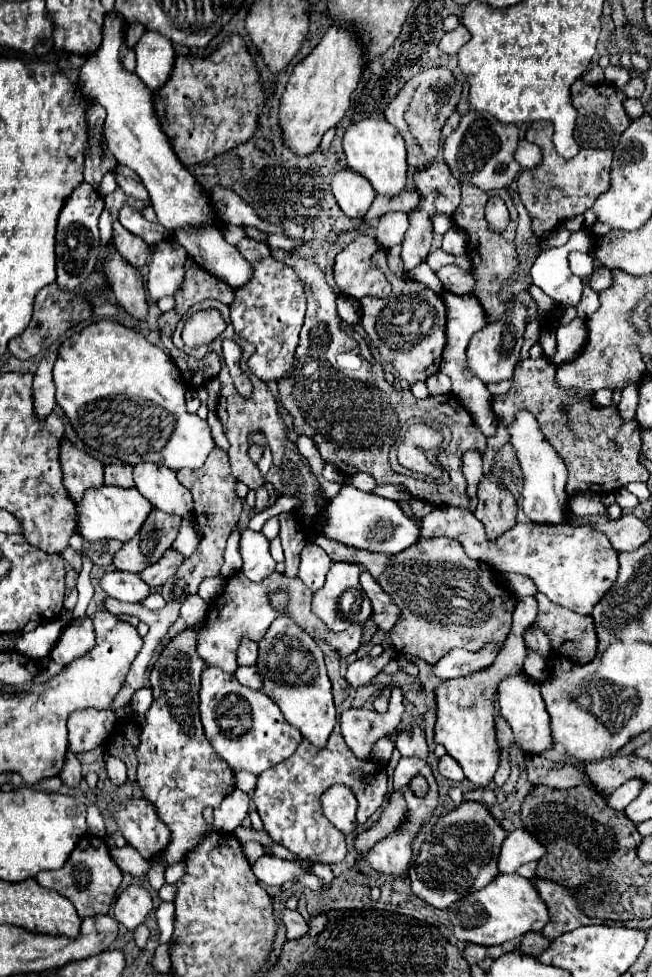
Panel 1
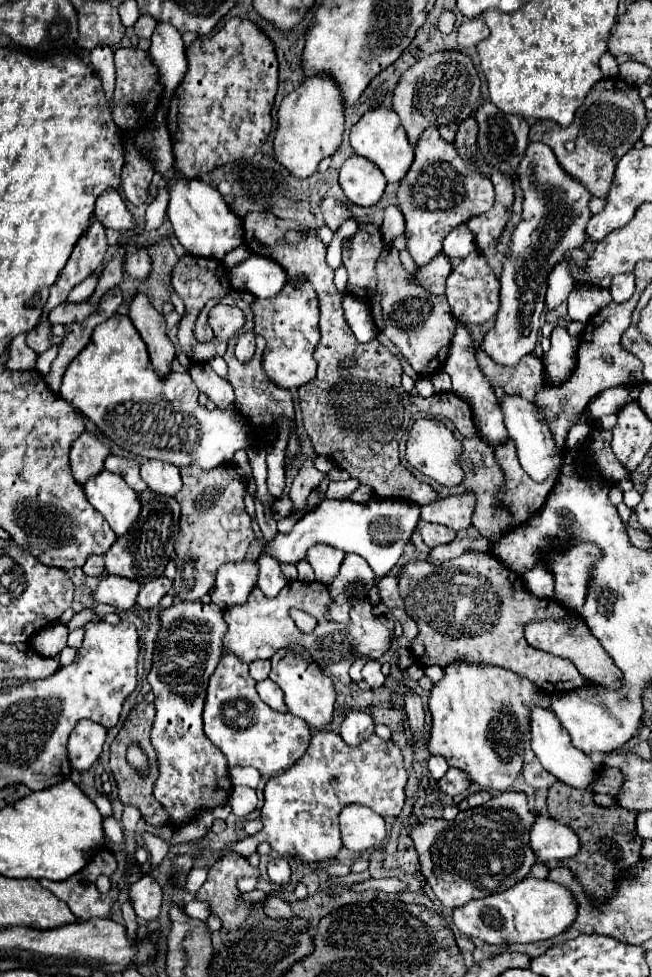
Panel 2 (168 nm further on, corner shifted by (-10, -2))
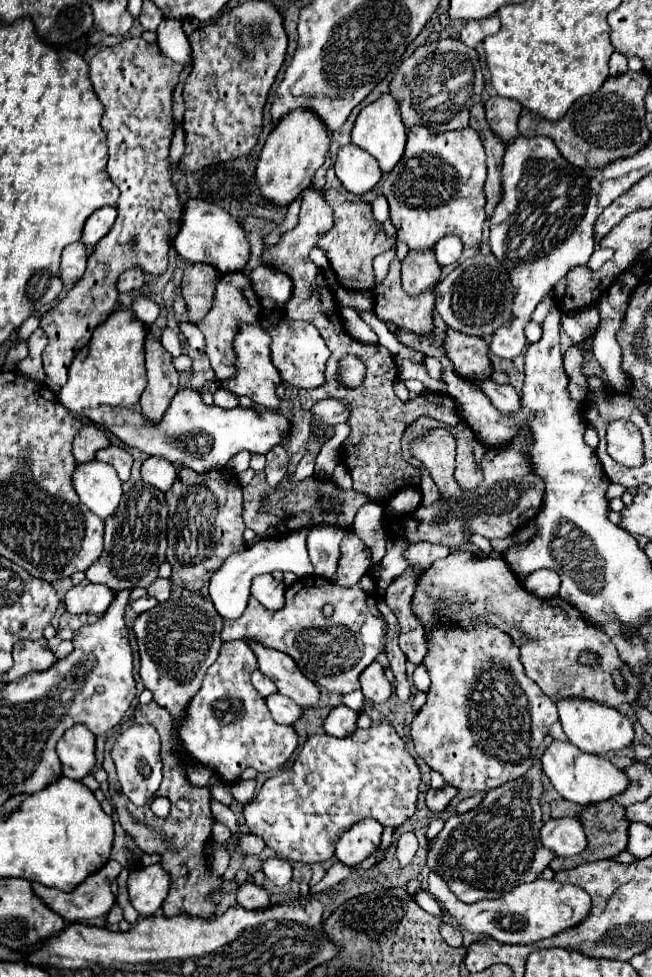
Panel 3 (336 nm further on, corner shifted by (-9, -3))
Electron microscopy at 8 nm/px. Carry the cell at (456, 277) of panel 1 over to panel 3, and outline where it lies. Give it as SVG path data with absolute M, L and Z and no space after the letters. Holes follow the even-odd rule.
M427 250L411 252L401 262L401 274L403 274L403 290L407 294L421 294L425 290L431 290L441 274L441 266L435 260L435 254Z

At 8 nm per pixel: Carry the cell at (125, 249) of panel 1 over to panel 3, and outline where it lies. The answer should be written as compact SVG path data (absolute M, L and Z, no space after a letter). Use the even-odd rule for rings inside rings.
M131 268L131 270L125 270L119 280L117 280L117 290L119 292L135 292L143 286L143 272L141 268Z

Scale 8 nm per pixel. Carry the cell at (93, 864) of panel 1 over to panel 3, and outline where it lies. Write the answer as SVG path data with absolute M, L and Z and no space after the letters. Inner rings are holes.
M109 860L99 872L95 872L93 876L89 876L85 882L81 882L73 892L61 892L57 888L47 888L47 886L41 886L37 882L31 884L33 892L43 900L43 904L47 908L51 908L53 912L57 912L63 920L67 922L81 922L81 920L91 920L91 918L99 918L99 916L105 916L111 906L115 904L115 894L111 890L115 878L121 874L121 864L115 862L115 860Z

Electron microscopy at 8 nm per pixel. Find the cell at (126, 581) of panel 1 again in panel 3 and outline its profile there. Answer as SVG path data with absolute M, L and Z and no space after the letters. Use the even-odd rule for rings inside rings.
M79 584L71 588L61 600L69 614L97 614L101 616L113 602L115 592L103 584Z

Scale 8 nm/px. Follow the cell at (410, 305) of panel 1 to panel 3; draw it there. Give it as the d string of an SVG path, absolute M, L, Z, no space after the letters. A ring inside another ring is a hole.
M395 258L381 286L373 290L375 314L379 320L395 322L401 330L411 330L421 336L431 336L431 312L435 304L433 292L409 296L401 288L401 262Z

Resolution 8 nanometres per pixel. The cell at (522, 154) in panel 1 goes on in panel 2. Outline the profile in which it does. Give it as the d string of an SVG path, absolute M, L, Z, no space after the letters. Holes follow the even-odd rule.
M530 143L518 165L518 181L524 191L524 213L512 235L510 257L500 275L500 309L494 327L484 335L482 351L494 363L514 365L534 351L540 331L540 315L544 309L546 279L550 269L562 261L570 249L582 247L586 241L586 223L592 217L588 211L590 193L570 175L562 171L556 155L546 143Z

